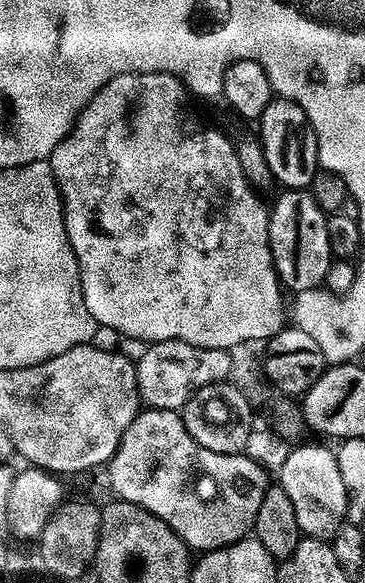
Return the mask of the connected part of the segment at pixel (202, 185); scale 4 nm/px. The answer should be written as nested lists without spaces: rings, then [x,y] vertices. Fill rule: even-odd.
[[[157,71],[117,75],[112,77],[112,81],[108,81],[108,85],[99,89],[92,101],[88,101],[86,108],[78,114],[74,128],[50,154],[48,162],[58,183],[58,191],[62,194],[62,212],[68,241],[76,253],[84,305],[88,305],[88,313],[92,313],[98,326],[116,329],[127,340],[143,339],[143,344],[146,345],[179,339],[193,347],[229,349],[240,341],[252,338],[268,341],[282,331],[288,319],[284,303],[282,307],[284,288],[278,282],[270,248],[270,213],[267,206],[262,205],[262,199],[258,196],[261,194],[258,194],[244,177],[235,140],[232,141],[224,132],[209,127],[194,112],[190,99],[192,100],[192,95],[187,84],[177,74]]]

